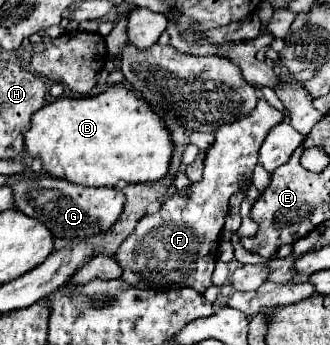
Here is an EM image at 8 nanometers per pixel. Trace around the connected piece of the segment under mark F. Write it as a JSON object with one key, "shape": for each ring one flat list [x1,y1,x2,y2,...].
{"shape":[[261,96,251,114,221,126,215,132,215,144,205,156,203,180,175,192,175,196,161,206,161,212,141,218,137,230,121,244,121,250,117,250,115,258,125,270,121,278,145,290,191,286,197,292,205,292,213,284,211,274,217,262,223,222,229,212,229,198,251,180,267,132,285,118,283,110,277,110]]}

